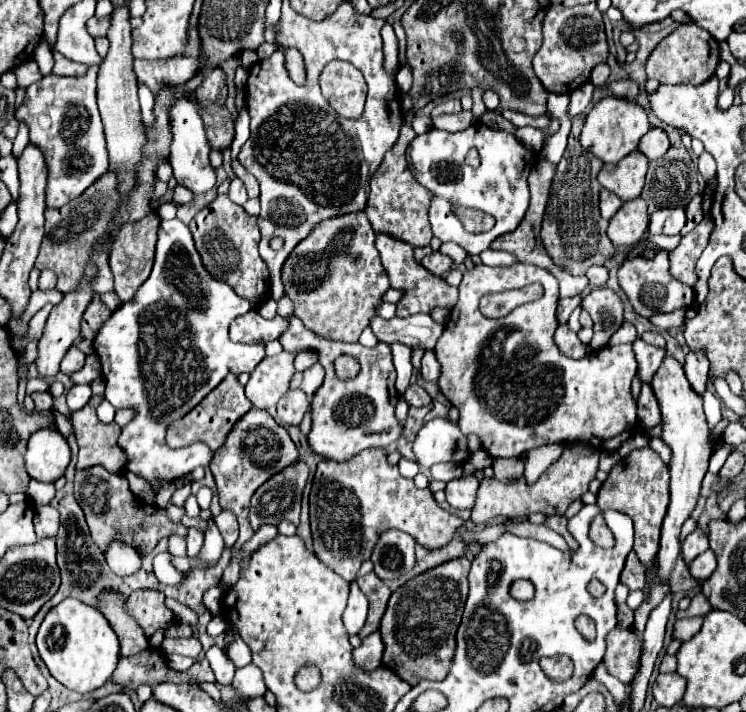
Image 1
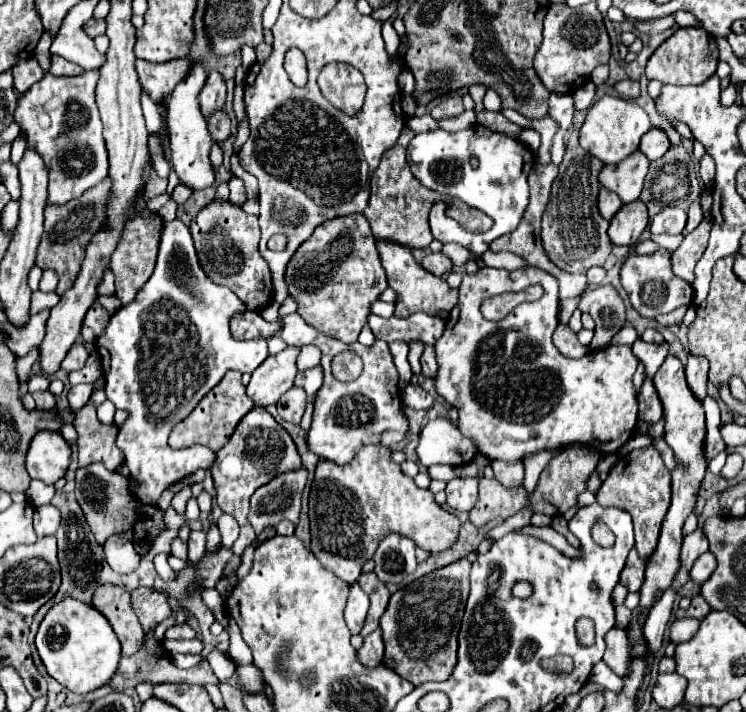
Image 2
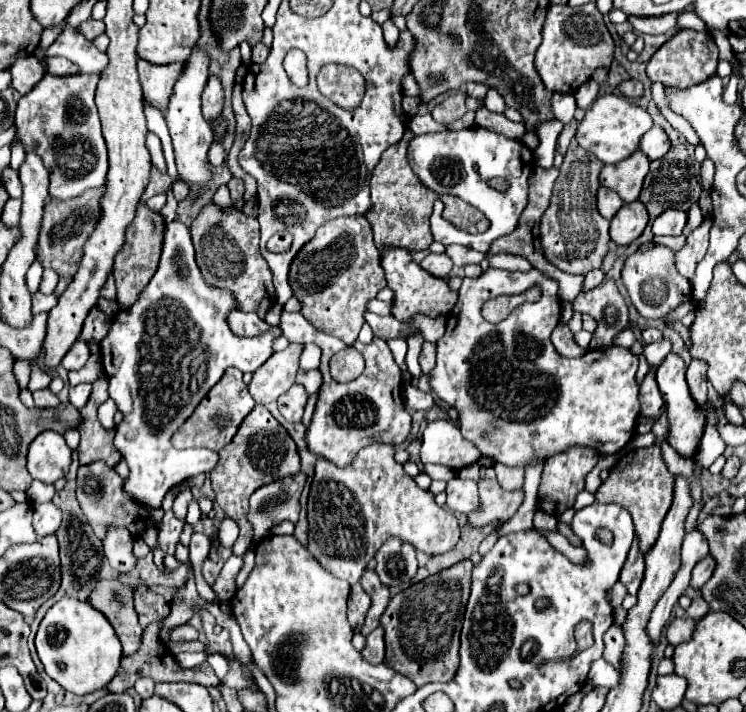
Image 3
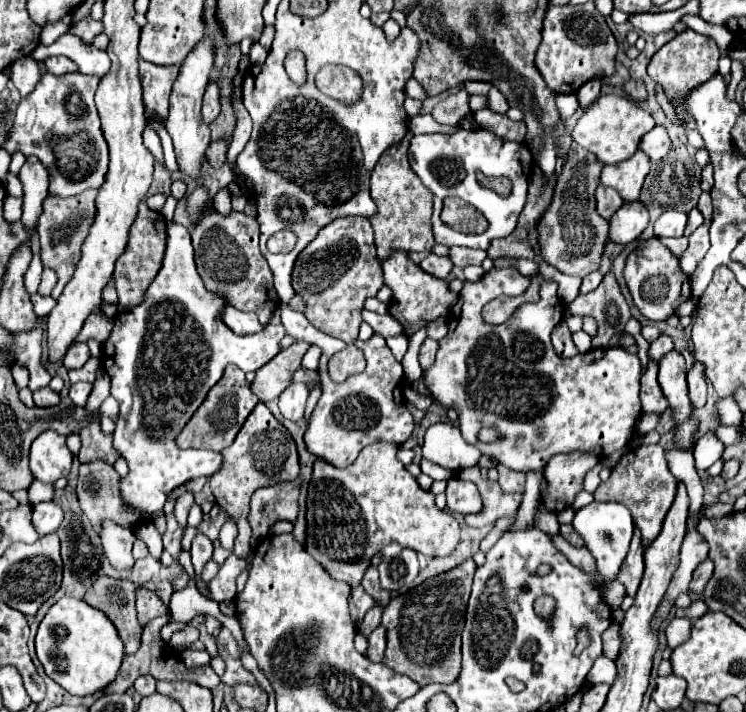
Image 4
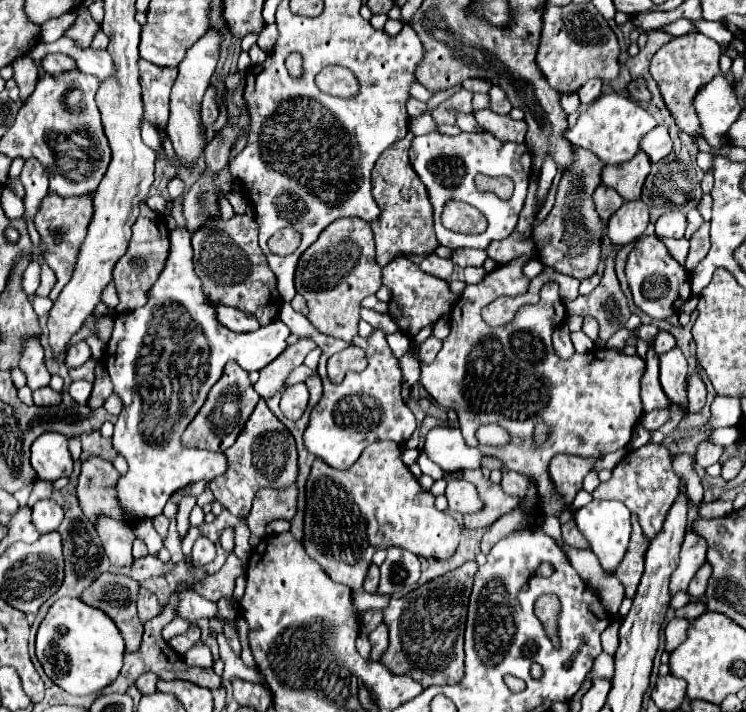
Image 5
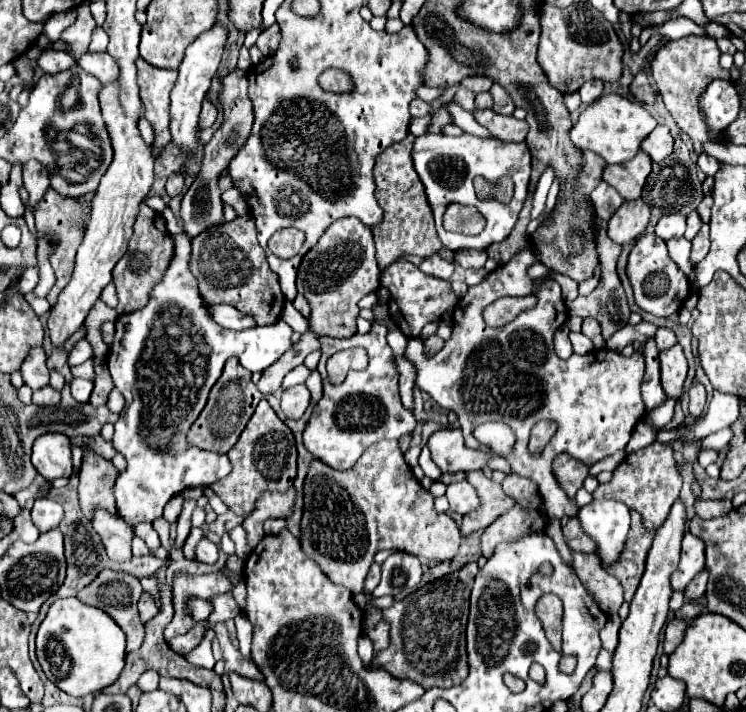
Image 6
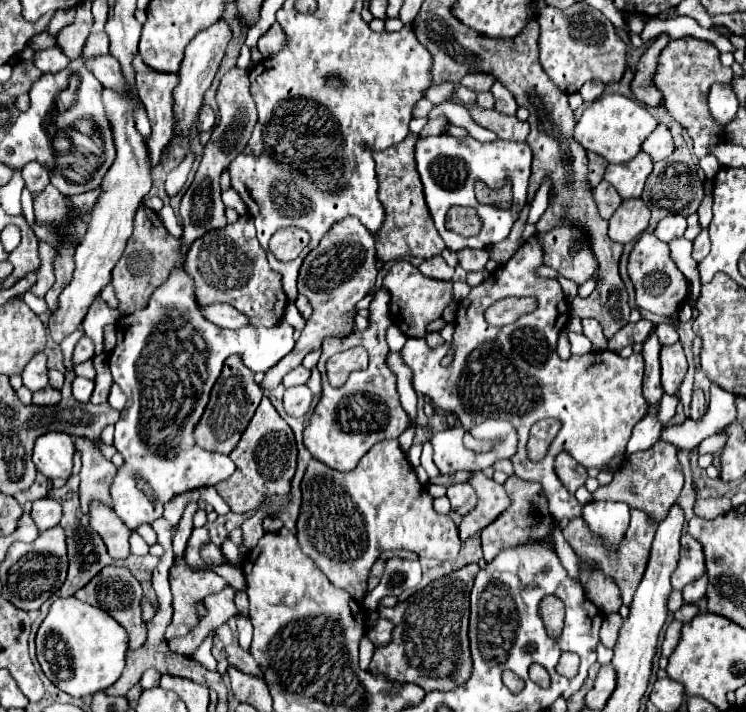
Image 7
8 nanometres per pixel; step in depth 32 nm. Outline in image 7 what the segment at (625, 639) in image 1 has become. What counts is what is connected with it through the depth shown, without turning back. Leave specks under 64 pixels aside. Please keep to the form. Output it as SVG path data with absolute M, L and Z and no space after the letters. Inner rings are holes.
M618 612L604 614L604 622L602 622L602 628L600 628L600 640L604 642L604 646L614 648L620 626L622 626L622 618L620 618Z

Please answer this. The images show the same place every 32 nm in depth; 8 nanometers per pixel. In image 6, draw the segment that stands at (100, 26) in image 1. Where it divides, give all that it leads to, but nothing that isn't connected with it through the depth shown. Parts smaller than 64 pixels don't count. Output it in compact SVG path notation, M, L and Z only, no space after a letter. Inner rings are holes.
M82 2L82 6L78 6L76 12L78 12L76 22L72 26L68 26L60 36L60 40L70 44L68 54L72 58L78 58L78 54L86 52L86 48L90 44L90 34L94 30L94 18L90 14L90 2Z

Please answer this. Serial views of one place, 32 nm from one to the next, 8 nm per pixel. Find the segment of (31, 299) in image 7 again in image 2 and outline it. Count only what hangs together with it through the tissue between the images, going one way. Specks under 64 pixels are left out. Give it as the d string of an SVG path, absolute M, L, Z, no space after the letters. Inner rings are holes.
M34 292L32 294L32 306L30 306L30 314L36 314L40 310L46 310L50 306L54 306L56 302L60 300L60 296L56 292L50 292L50 294L44 294L44 292Z

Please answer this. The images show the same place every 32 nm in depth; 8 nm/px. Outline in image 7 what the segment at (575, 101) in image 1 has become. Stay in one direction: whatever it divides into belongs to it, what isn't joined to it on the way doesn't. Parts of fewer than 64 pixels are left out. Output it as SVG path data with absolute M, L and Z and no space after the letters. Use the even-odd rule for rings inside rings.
M586 82L586 84L580 88L580 94L582 94L584 102L594 102L596 98L602 96L604 88L606 88L606 86L604 86L602 82Z

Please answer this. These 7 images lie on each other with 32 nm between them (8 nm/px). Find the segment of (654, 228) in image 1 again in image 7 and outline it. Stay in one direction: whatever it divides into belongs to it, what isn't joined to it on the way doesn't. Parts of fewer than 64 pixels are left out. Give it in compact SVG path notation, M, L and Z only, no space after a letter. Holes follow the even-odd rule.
M674 214L674 216L666 216L664 220L658 222L654 234L662 240L662 242L672 242L676 238L682 238L684 236L684 230L686 230L686 218L680 216L680 214Z

